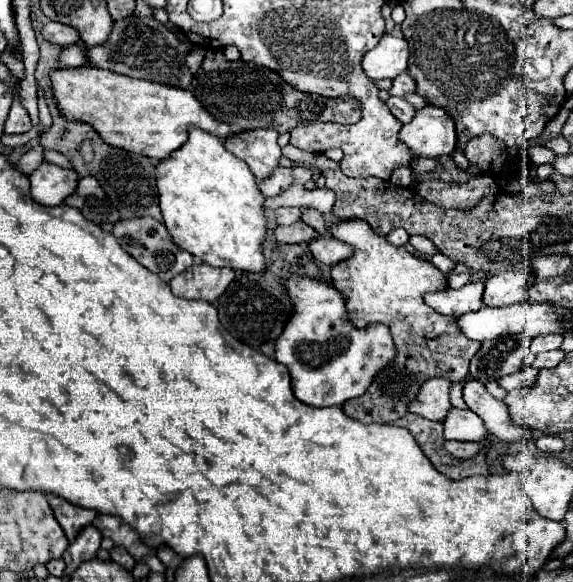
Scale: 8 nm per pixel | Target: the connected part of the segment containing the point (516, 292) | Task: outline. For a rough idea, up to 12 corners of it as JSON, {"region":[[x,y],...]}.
{"region":[[500,272],[486,280],[484,304],[522,302],[532,272]]}

